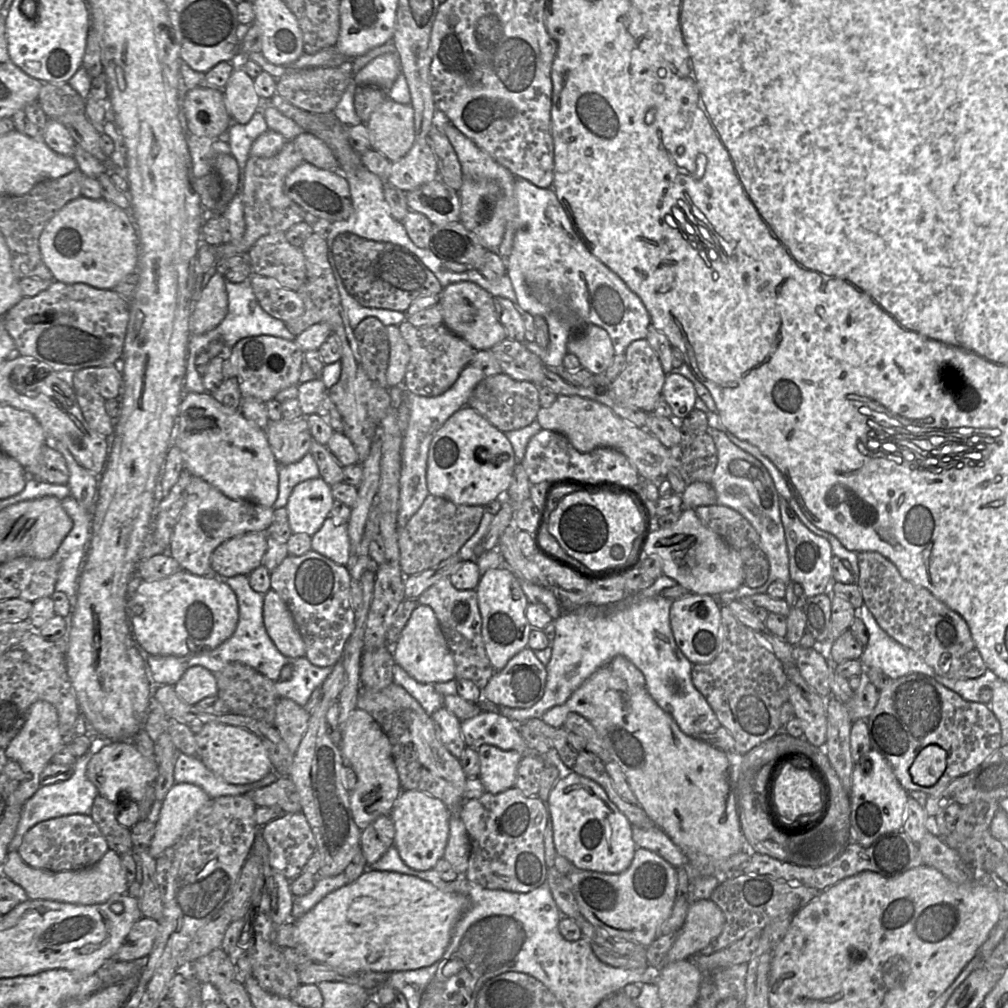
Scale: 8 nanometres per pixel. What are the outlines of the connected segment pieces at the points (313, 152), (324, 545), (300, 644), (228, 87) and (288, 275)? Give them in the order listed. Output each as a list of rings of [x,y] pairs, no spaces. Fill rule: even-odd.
[[[308,132],[299,134],[292,140],[301,152],[305,162],[333,172],[339,171],[339,164],[330,147],[318,137]]]
[[[330,516],[322,527],[311,536],[312,550],[336,564],[347,566],[352,562],[348,525],[336,523]]]
[[[273,589],[264,594],[263,620],[269,637],[281,654],[293,658],[305,656],[305,644],[293,615]]]
[[[241,67],[234,68],[222,91],[233,122],[246,124],[261,110],[261,97],[256,92],[254,79]]]
[[[284,232],[259,238],[249,256],[252,274],[273,278],[284,288],[297,291],[306,280],[302,249],[289,243]]]

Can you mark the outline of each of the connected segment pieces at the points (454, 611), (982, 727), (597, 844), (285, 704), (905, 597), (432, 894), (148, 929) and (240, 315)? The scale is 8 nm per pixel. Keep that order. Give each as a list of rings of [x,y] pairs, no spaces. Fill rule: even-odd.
[[[443,577],[416,600],[418,604],[430,606],[433,609],[453,656],[456,678],[471,680],[483,690],[495,671],[487,657],[481,635],[482,620],[476,590],[458,590],[452,585],[449,577]]]
[[[919,673],[891,679],[891,683],[880,690],[878,703],[867,722],[872,749],[887,759],[895,776],[908,793],[921,791],[928,795],[937,795],[955,778],[975,770],[1002,746],[1000,722],[986,704],[967,701],[934,678]],[[931,744],[936,744],[947,752],[947,768],[935,785],[926,787],[913,780],[910,770],[918,754]]]
[[[566,771],[553,786],[546,806],[552,821],[556,853],[566,858],[575,868],[606,874],[620,874],[630,866],[637,848],[632,838],[632,825],[610,801],[599,784],[572,771]]]
[[[280,697],[273,726],[292,753],[296,753],[307,730],[311,714],[291,699]]]
[[[877,551],[856,552],[859,562],[857,584],[867,605],[880,627],[903,646],[914,651],[939,675],[950,679],[974,679],[982,676],[987,666],[976,647],[970,628],[964,618],[939,600],[928,589],[904,579],[897,567]]]
[[[367,870],[355,881],[326,895],[309,912],[293,921],[297,929],[298,942],[303,945],[312,962],[323,963],[335,968],[349,971],[399,972],[424,968],[437,962],[450,943],[455,925],[469,908],[469,900],[460,894],[444,892],[433,884],[413,875],[398,872]]]
[[[141,917],[133,925],[111,960],[127,962],[148,957],[157,934],[158,922],[147,917]]]
[[[252,274],[242,283],[232,283],[225,279],[225,287],[228,295],[228,312],[224,320],[214,329],[203,333],[193,334],[189,339],[188,355],[186,363],[186,374],[184,380],[185,392],[203,393],[205,388],[202,376],[198,373],[195,366],[196,357],[203,351],[207,351],[209,344],[215,340],[222,340],[226,349],[232,347],[241,339],[260,335],[268,335],[294,341],[296,336],[292,334],[286,324],[265,312],[257,301],[252,289]]]

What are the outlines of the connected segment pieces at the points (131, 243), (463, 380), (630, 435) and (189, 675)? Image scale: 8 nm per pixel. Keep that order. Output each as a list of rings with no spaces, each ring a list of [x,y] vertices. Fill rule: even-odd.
[[[80,196],[70,202],[68,202],[45,226],[40,238],[39,247],[41,256],[53,275],[53,280],[66,284],[84,283],[97,289],[113,290],[114,287],[123,280],[129,274],[137,271],[139,264],[139,239],[136,229],[131,223],[126,211],[119,206],[106,201],[104,198],[98,200],[88,199],[84,196]]]
[[[468,365],[467,367],[465,367],[463,369],[463,371],[460,373],[458,379],[456,380],[456,382],[453,384],[453,386],[448,389],[446,392],[444,392],[443,394],[439,395],[439,396],[434,396],[434,397],[424,397],[424,396],[418,396],[418,395],[414,395],[412,393],[406,393],[406,401],[407,403],[409,403],[409,410],[410,410],[410,417],[409,417],[409,422],[408,422],[408,427],[406,429],[406,431],[404,432],[403,435],[403,441],[402,441],[402,458],[401,458],[401,478],[400,478],[400,496],[399,496],[399,514],[398,514],[398,520],[397,520],[397,524],[398,524],[398,539],[399,539],[399,530],[403,529],[406,524],[408,523],[408,521],[411,519],[411,517],[419,510],[419,508],[422,506],[423,502],[425,501],[426,497],[430,494],[428,489],[427,489],[427,482],[426,482],[426,475],[427,475],[427,461],[428,461],[428,451],[429,451],[429,446],[430,443],[432,441],[432,439],[434,438],[436,432],[444,425],[444,423],[454,414],[456,413],[458,410],[460,410],[461,408],[468,406],[468,402],[470,400],[470,397],[474,391],[474,389],[476,388],[476,386],[485,378],[485,374],[482,372],[482,370],[480,370],[477,367],[474,366],[470,366]]]
[[[560,395],[551,406],[540,408],[536,420],[542,429],[566,436],[573,447],[580,452],[590,452],[597,448],[618,450],[628,458],[642,480],[647,482],[658,482],[670,471],[679,471],[681,468],[681,459],[675,458],[670,449],[648,430],[628,423],[612,409],[594,400]]]
[[[192,666],[185,671],[174,688],[182,701],[196,705],[207,697],[218,695],[217,676],[202,666]]]

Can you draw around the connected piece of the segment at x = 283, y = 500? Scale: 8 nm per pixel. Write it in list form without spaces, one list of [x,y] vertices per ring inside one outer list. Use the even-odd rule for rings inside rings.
[[[310,452],[296,463],[279,465],[278,473],[278,497],[274,508],[287,506],[288,499],[297,484],[320,477],[318,465]]]

